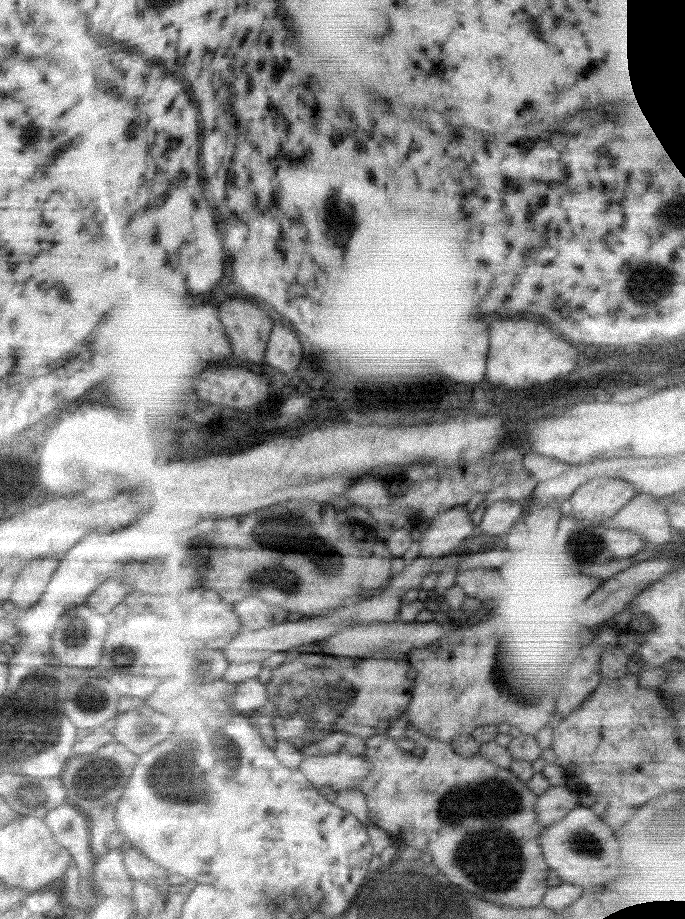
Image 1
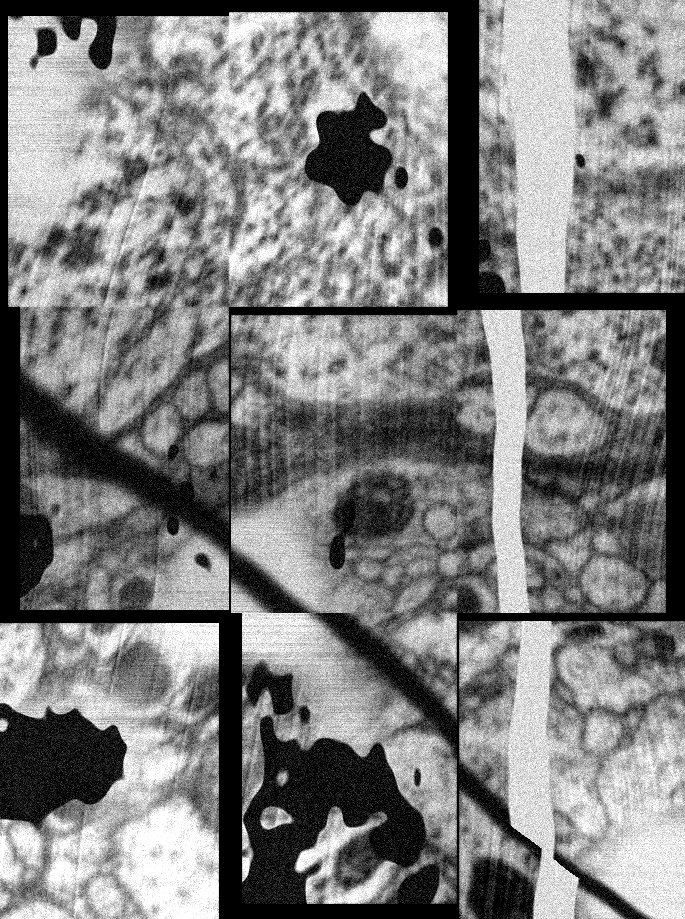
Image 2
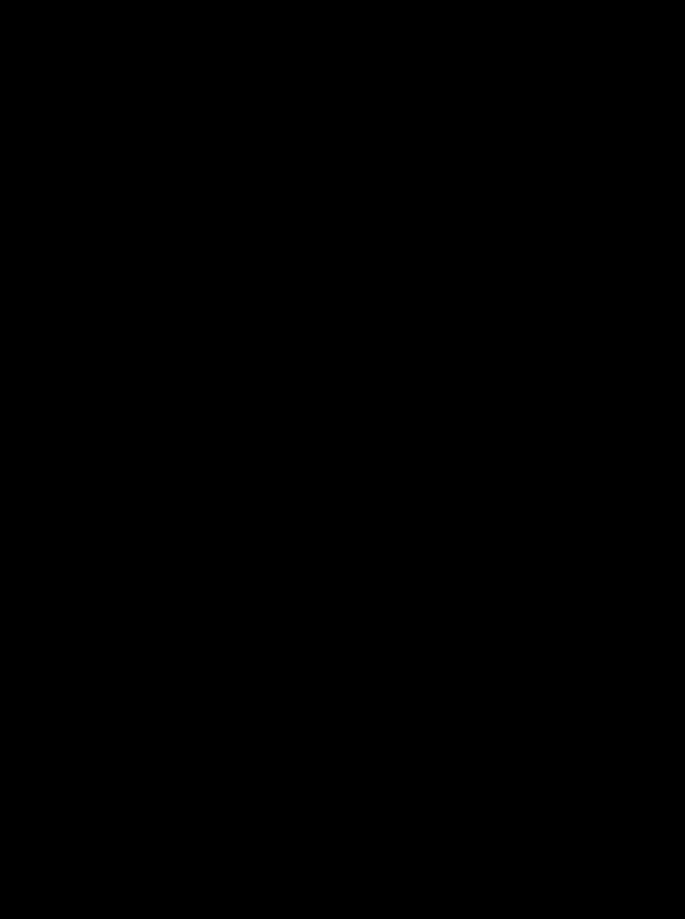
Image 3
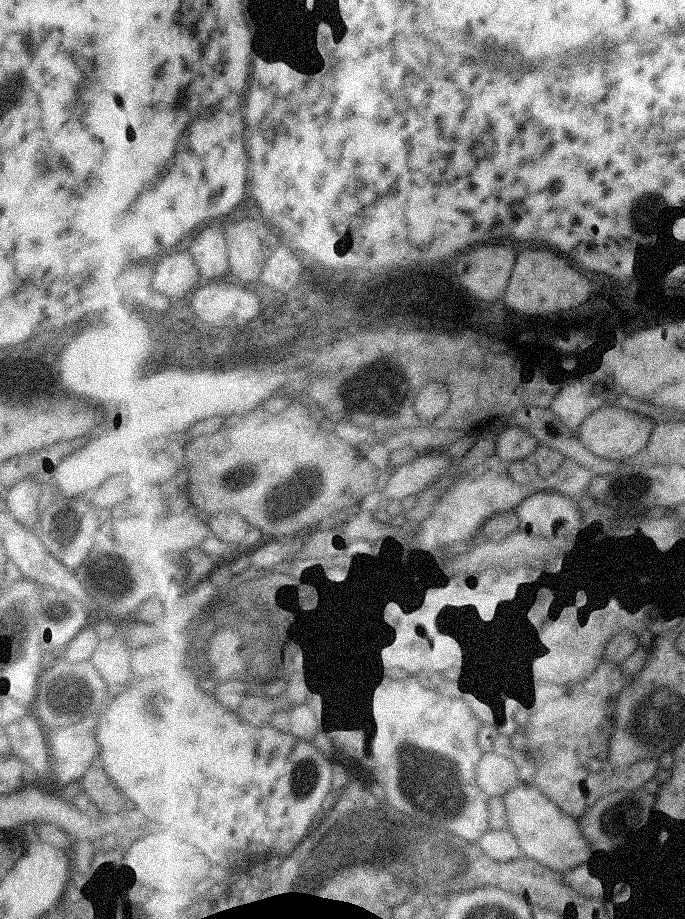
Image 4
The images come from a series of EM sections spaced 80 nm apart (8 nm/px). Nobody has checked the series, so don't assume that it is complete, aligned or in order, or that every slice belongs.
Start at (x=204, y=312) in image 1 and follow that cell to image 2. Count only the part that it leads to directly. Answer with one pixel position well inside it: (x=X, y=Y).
(x=189, y=396)

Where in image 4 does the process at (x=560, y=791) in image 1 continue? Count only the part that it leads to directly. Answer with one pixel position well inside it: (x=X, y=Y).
(x=496, y=775)

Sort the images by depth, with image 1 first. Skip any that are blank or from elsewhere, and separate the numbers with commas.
1, 4, 2

